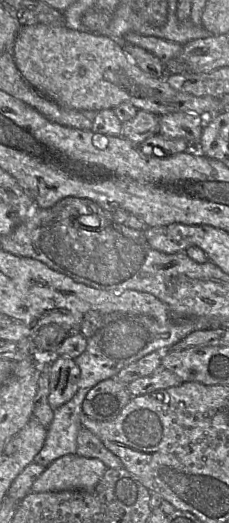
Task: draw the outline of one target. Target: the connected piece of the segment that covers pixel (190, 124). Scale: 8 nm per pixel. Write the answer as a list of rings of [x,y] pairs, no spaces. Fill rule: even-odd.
[[[174,112],[159,115],[160,135],[183,138],[192,147],[198,147],[205,119],[190,112]]]

